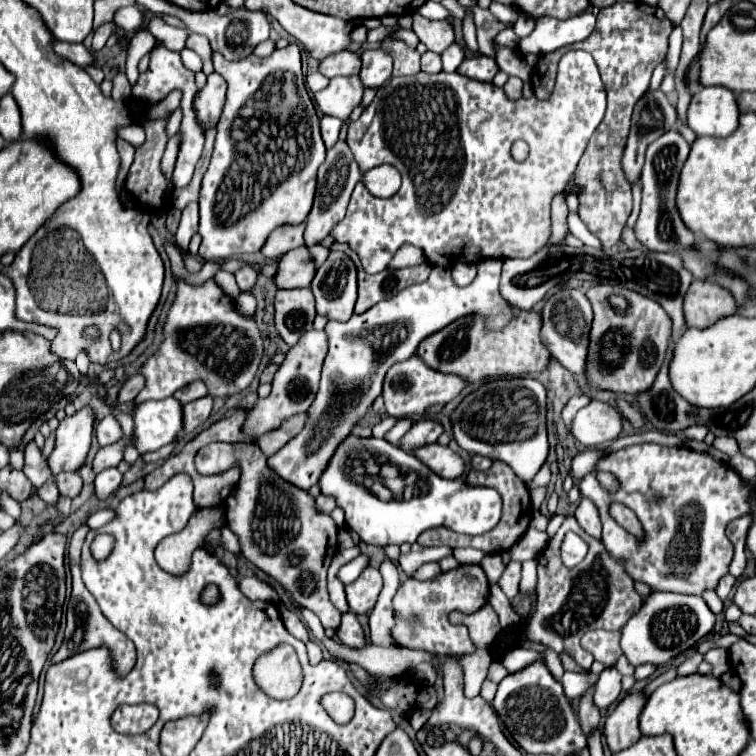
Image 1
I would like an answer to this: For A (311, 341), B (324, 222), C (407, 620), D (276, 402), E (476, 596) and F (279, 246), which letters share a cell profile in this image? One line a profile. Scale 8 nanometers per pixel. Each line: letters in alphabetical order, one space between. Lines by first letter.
A D
B
C E
F

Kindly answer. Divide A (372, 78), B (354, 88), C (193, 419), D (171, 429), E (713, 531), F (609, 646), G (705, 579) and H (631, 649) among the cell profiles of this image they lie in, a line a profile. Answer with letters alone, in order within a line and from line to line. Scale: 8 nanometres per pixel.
A
B
C
D
E G
F
H

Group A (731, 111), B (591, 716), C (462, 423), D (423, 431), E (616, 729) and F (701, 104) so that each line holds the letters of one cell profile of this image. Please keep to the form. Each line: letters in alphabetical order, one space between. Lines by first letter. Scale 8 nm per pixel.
A F
B
C
D
E

